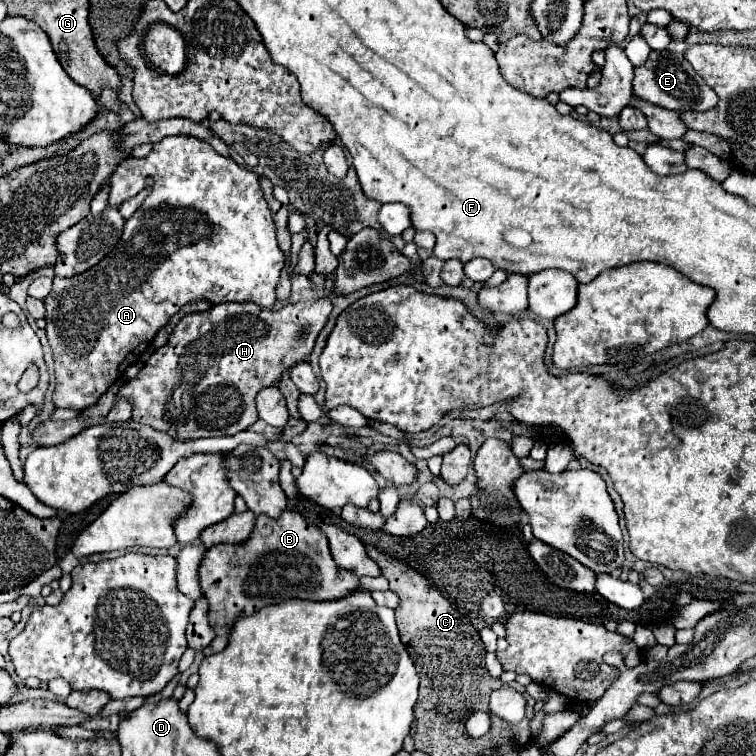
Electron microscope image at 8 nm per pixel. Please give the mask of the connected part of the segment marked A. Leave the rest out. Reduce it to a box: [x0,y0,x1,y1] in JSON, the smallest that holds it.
[45,137,287,411]

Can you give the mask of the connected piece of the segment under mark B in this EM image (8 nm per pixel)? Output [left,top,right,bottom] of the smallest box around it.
[199,509,359,655]

